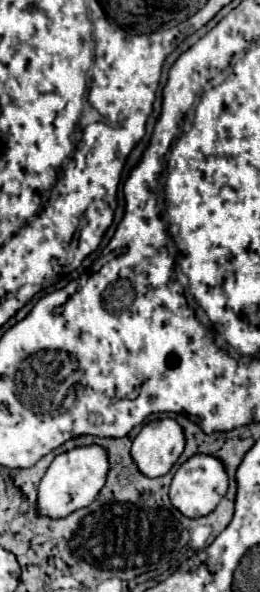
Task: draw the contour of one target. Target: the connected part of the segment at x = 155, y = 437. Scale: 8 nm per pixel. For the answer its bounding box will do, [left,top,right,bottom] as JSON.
[130,417,186,479]

